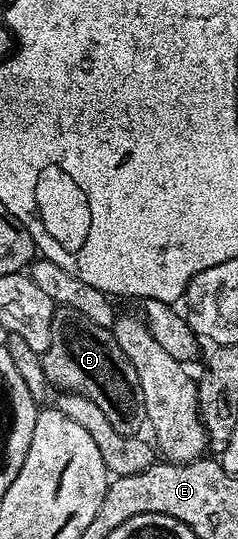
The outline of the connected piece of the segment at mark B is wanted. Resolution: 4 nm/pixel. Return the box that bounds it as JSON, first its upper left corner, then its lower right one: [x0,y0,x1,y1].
[42,307,146,435]

